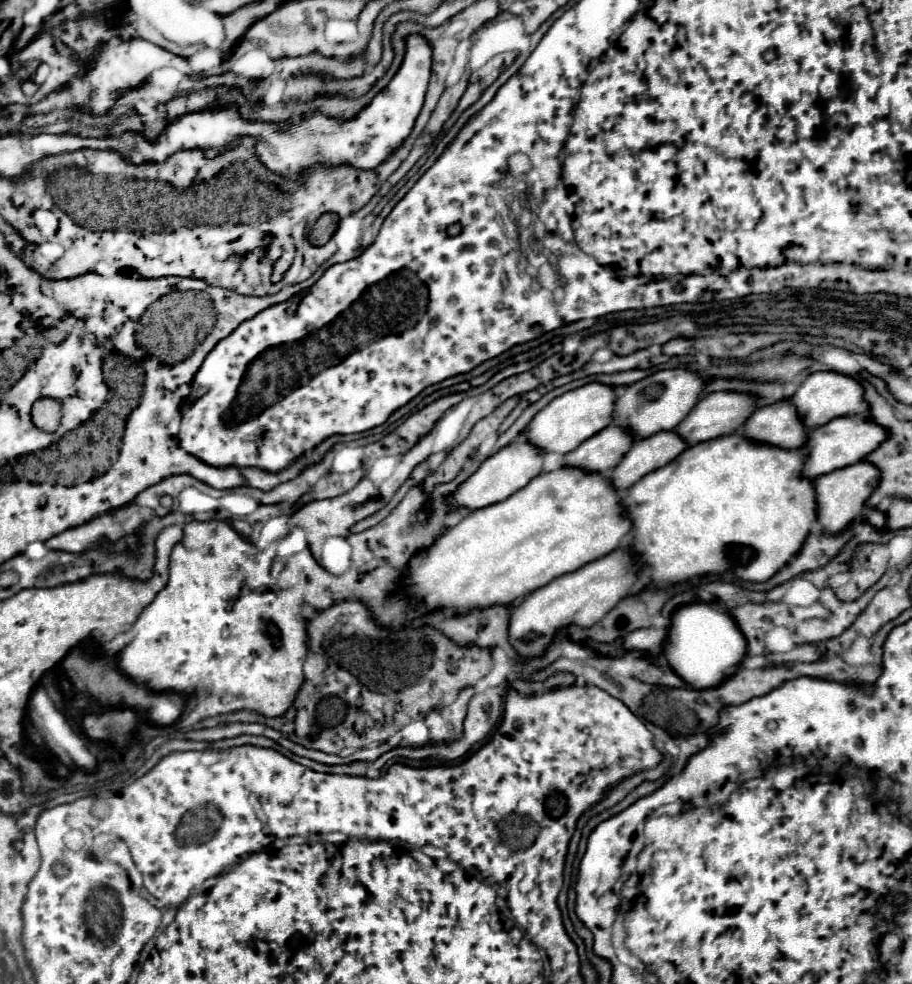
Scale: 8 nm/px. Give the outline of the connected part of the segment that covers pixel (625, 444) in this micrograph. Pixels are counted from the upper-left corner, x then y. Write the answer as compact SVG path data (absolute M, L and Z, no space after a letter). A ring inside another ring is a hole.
M609 425L585 443L581 443L575 451L565 455L565 463L593 471L593 473L603 473L607 475L621 457L629 451L629 445L633 445L633 437L625 433L625 429L617 429L617 425Z

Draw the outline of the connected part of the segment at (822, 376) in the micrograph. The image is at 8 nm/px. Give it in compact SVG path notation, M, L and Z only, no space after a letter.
M817 371L817 373L811 373L801 383L801 387L793 395L793 403L795 403L803 423L809 429L815 429L815 427L827 425L829 421L833 421L837 417L865 413L865 389L857 379L853 379L849 375L841 375L835 371Z

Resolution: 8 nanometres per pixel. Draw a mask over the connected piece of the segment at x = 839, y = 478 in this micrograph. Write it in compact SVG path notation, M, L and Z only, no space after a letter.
M857 461L857 465L847 465L845 469L835 469L833 473L821 475L813 481L817 493L817 521L825 533L839 533L845 529L865 507L873 489L877 489L881 471L869 461Z

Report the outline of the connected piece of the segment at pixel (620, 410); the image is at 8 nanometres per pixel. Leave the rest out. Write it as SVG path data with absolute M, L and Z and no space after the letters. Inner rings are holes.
M663 369L633 385L617 387L617 403L613 419L617 425L629 429L637 439L655 435L659 431L675 429L703 397L705 381L697 371L689 369Z

